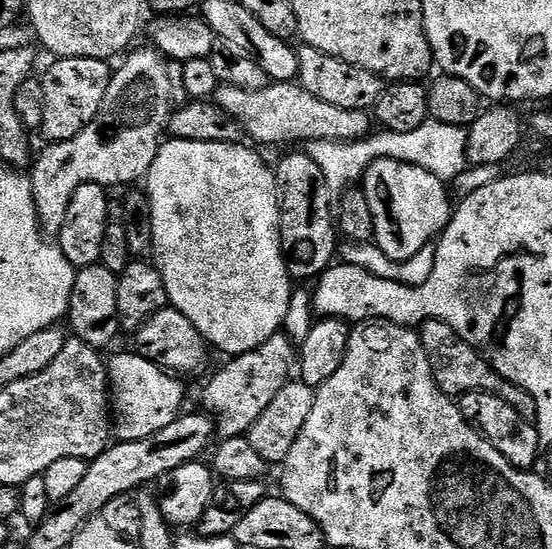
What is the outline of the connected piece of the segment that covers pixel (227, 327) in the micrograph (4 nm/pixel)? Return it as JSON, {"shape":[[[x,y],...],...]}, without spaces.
{"shape":[[[167,139],[163,143],[162,149],[156,154],[156,162],[152,162],[152,170],[146,176],[144,181],[144,191],[146,196],[152,202],[152,238],[154,239],[154,256],[156,257],[156,267],[158,273],[164,278],[164,286],[168,290],[168,298],[170,304],[180,310],[180,314],[184,314],[184,318],[188,318],[192,322],[192,326],[196,326],[196,330],[200,330],[200,334],[205,338],[207,344],[218,348],[222,352],[227,352],[227,357],[233,358],[243,356],[245,352],[256,350],[256,346],[260,346],[264,342],[268,342],[268,338],[279,335],[282,332],[282,323],[284,322],[284,314],[288,314],[288,302],[292,291],[292,277],[286,268],[286,254],[282,250],[282,205],[280,203],[280,193],[278,190],[278,178],[273,167],[270,168],[253,152],[250,148],[245,148],[245,143],[237,144],[221,144],[220,142],[188,142],[187,140]]]}

